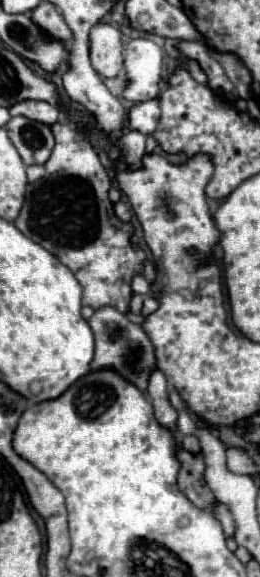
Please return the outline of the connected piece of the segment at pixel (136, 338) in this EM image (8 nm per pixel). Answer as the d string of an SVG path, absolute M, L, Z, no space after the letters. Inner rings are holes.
M101 307L99 311L95 311L93 317L89 319L89 327L95 335L95 355L91 361L91 369L95 369L95 371L97 369L115 369L127 381L131 381L141 391L145 391L149 375L155 369L155 353L153 353L153 345L147 337L147 333L143 331L143 327L131 323L121 311L113 309L113 307L105 307L105 309Z

